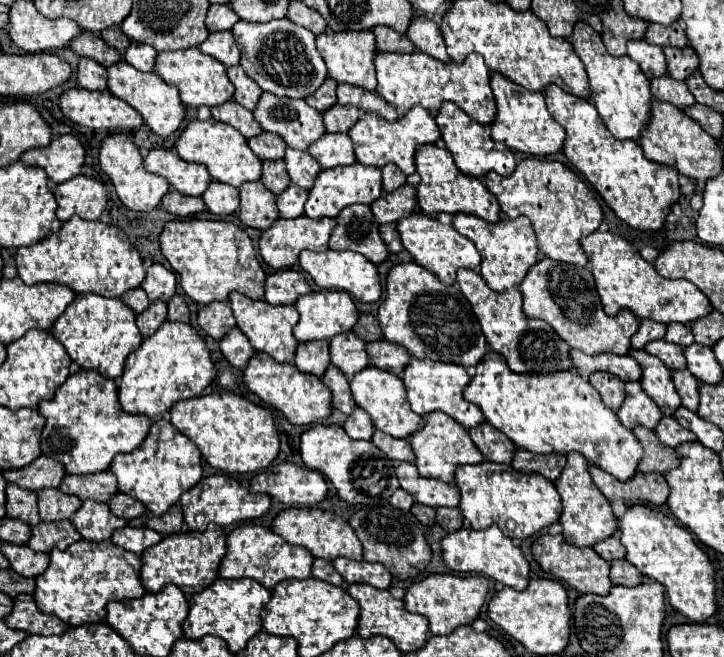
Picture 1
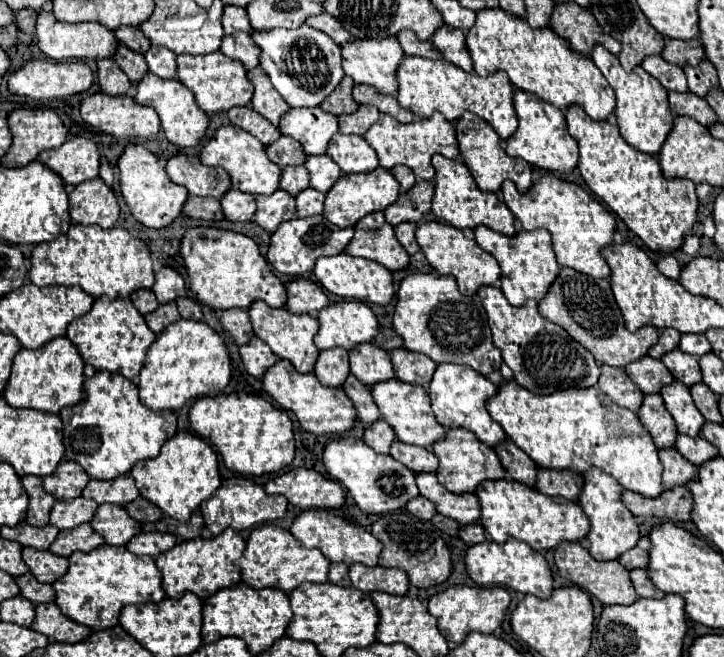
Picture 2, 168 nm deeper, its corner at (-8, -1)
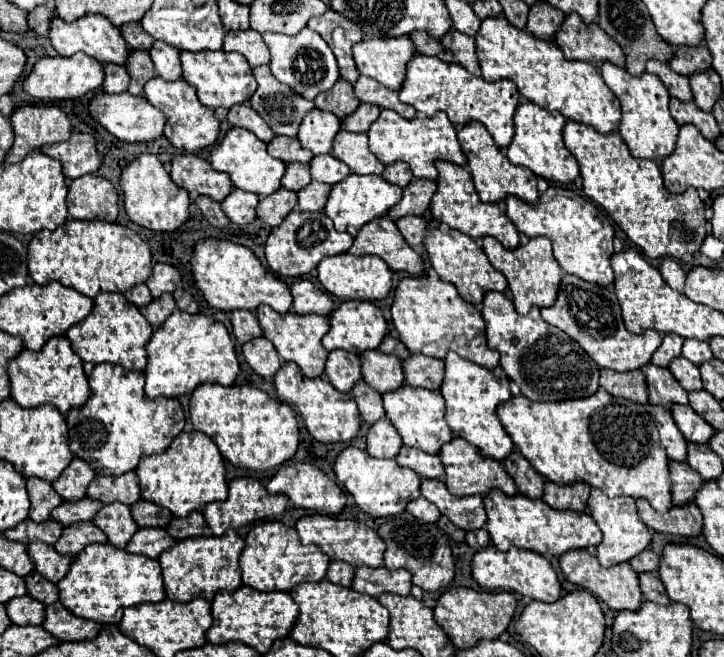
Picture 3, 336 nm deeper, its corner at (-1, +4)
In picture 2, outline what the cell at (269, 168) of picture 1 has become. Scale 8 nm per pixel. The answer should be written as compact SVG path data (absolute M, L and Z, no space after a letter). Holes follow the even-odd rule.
M287 166L281 174L281 188L291 196L297 196L301 190L309 188L309 172L303 166Z

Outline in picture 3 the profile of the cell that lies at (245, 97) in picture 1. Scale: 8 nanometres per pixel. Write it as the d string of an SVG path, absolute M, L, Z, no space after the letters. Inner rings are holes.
M260 65L252 73L258 81L258 89L250 97L250 105L260 113L260 117L276 135L296 137L300 121L304 113L314 109L314 101L306 101L292 89L286 89L286 85L276 81L268 65Z

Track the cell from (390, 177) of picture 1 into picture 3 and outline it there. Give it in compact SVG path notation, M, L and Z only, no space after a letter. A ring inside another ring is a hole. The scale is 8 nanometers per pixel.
M396 161L392 165L386 165L382 177L394 185L400 185L402 189L410 183L412 179L412 173L410 173L410 167L404 163L404 161Z

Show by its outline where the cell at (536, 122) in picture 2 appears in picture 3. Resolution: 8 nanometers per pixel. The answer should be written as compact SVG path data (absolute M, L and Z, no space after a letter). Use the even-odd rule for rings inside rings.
M530 101L520 103L514 113L514 139L506 149L506 157L510 159L510 163L528 167L534 175L540 175L548 181L556 183L574 181L574 177L578 175L578 161L562 141L564 123L566 117L560 113L550 113L548 109L540 109Z

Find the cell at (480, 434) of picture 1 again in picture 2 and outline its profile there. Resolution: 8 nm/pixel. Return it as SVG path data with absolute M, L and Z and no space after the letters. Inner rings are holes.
M505 440L495 448L495 452L501 458L501 464L511 480L517 480L525 486L533 486L537 478L537 464L523 450L519 450L511 440Z

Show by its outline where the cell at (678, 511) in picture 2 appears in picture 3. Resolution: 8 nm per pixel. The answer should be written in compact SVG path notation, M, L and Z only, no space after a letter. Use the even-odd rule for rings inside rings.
M636 499L636 509L638 517L646 523L646 527L654 531L694 537L700 533L702 527L702 515L694 501L688 501L684 505L672 505L666 513L658 513L646 499Z

